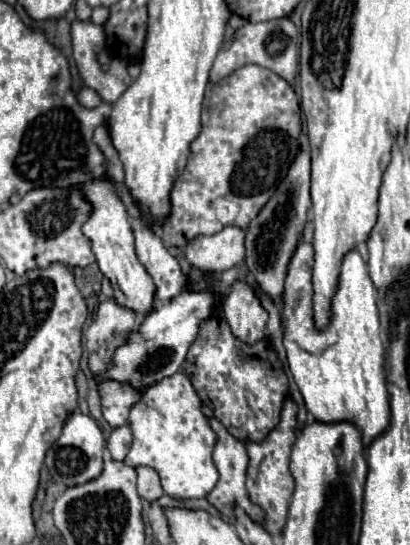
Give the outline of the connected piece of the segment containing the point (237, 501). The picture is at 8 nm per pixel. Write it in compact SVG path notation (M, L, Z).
M215 424L215 434L217 434L217 446L213 450L213 462L217 466L217 472L219 472L219 482L215 484L215 488L207 494L207 502L213 504L223 516L227 518L233 518L233 508L239 506L247 512L247 516L257 522L257 524L265 524L265 518L263 518L263 510L261 506L253 504L249 500L249 494L247 494L247 488L245 488L245 478L247 478L247 464L249 464L249 458L247 458L247 450L245 450L245 444L239 442L237 438L233 438L221 424Z

